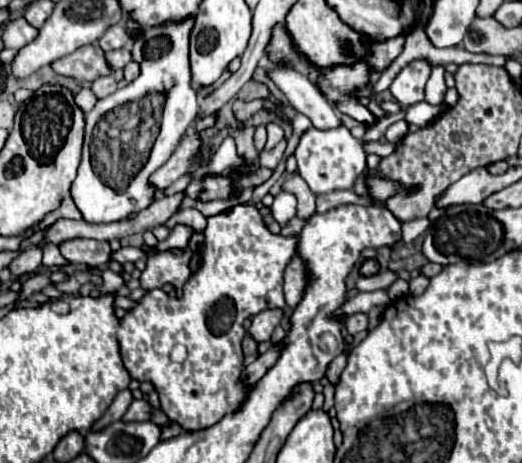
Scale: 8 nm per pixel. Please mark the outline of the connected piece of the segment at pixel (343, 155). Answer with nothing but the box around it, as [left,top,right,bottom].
[295,126,374,206]

